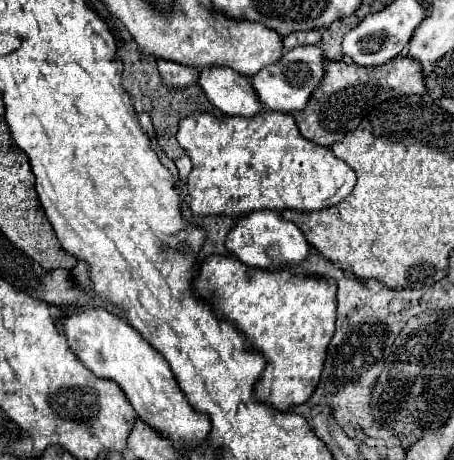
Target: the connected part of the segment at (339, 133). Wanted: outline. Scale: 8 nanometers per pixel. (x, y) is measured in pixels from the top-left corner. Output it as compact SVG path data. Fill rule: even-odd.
M400 55L376 67L360 67L346 61L328 61L324 85L320 85L320 89L312 95L308 109L304 109L304 113L294 113L294 117L300 133L306 139L322 147L330 147L332 143L340 141L348 131L356 129L358 123L368 115L368 111L378 103L400 95L422 95L424 91L426 87L422 83L420 63L410 57Z

